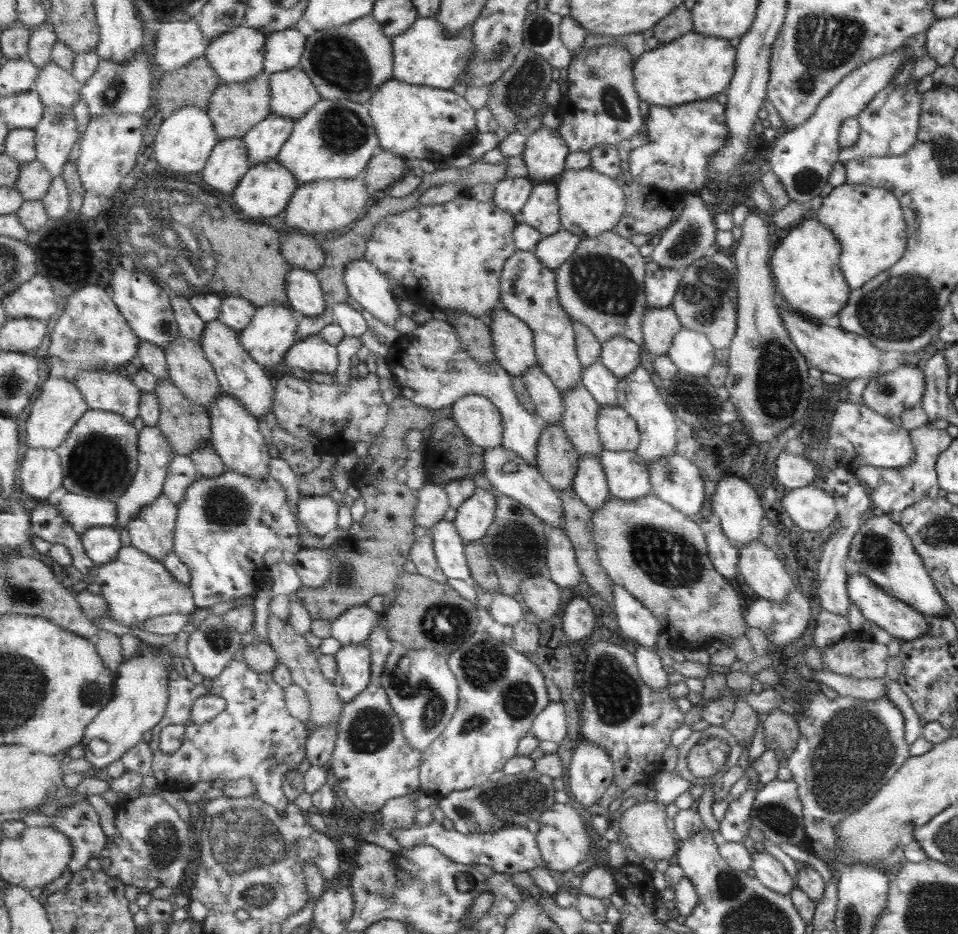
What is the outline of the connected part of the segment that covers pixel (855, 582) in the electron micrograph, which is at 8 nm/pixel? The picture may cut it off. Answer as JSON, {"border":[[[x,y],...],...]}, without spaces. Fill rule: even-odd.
{"border":[[[848,571],[846,589],[850,602],[858,608],[864,619],[885,631],[889,637],[895,637],[898,640],[915,640],[928,633],[929,625],[927,619],[922,614],[919,614],[918,610],[883,592],[865,575],[857,571]]]}

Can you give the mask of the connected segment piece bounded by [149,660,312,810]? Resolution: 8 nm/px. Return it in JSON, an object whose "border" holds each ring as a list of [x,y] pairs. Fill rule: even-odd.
{"border":[[[233,660],[227,665],[227,669],[217,678],[217,696],[222,696],[228,702],[227,708],[205,724],[197,724],[192,720],[191,709],[197,698],[203,695],[209,695],[209,690],[203,684],[193,684],[187,680],[186,676],[171,674],[170,701],[163,720],[152,730],[150,740],[151,748],[154,752],[153,770],[158,780],[158,786],[162,790],[181,790],[189,788],[197,782],[213,782],[222,778],[224,781],[237,780],[238,778],[249,777],[258,788],[257,794],[276,806],[279,810],[285,810],[290,804],[287,796],[283,794],[283,780],[285,774],[299,768],[299,764],[306,758],[308,747],[308,738],[312,730],[311,724],[306,724],[302,720],[295,718],[290,713],[286,705],[286,690],[275,681],[271,673],[259,673],[253,671],[245,662]],[[169,724],[185,725],[182,745],[174,753],[165,753],[157,747],[158,736],[161,730]]]}

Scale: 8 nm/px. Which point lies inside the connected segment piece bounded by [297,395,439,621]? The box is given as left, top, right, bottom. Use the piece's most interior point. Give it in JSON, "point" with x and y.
{"point":[371,562]}

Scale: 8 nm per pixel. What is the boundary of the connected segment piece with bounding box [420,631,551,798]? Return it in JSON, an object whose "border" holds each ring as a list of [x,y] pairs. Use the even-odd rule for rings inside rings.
{"border":[[[477,631],[461,648],[450,654],[448,662],[460,686],[459,706],[443,734],[422,752],[420,788],[429,796],[446,797],[456,790],[467,790],[488,783],[493,772],[503,771],[507,761],[518,755],[522,738],[531,734],[538,714],[551,702],[541,669],[525,653],[517,650],[519,648],[513,648],[510,642],[503,643],[488,632]]]}

